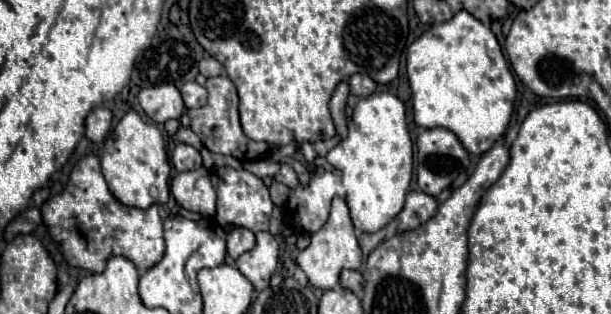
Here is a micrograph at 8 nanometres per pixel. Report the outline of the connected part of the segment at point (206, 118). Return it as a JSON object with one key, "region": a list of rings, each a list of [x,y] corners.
{"region":[[[219,75],[219,77],[209,77],[205,83],[205,89],[209,93],[209,101],[205,107],[199,109],[189,109],[187,115],[191,119],[191,129],[201,137],[203,145],[209,151],[215,153],[223,153],[223,155],[231,155],[235,159],[239,159],[241,163],[245,161],[257,161],[257,159],[265,159],[271,151],[277,151],[279,147],[273,147],[269,143],[257,143],[253,139],[249,139],[239,123],[239,111],[237,111],[237,89],[231,83],[231,79],[227,75]]]}

